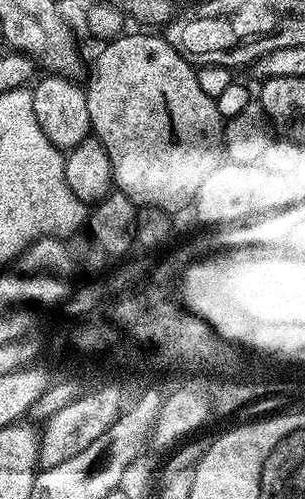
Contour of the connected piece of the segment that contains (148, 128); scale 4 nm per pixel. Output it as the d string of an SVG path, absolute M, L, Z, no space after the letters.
M138 31L142 33L123 32L121 36L112 41L107 41L101 46L98 53L98 62L94 65L94 78L86 89L88 99L88 115L90 116L90 128L93 136L100 143L104 143L104 151L108 151L108 159L112 163L112 175L117 192L128 195L135 205L141 207L156 207L171 215L177 214L177 209L182 209L193 202L196 191L200 191L200 183L213 171L224 157L224 118L218 110L218 102L215 98L204 95L200 83L196 83L196 69L190 62L184 60L177 51L169 45L165 36L156 34L154 31Z

